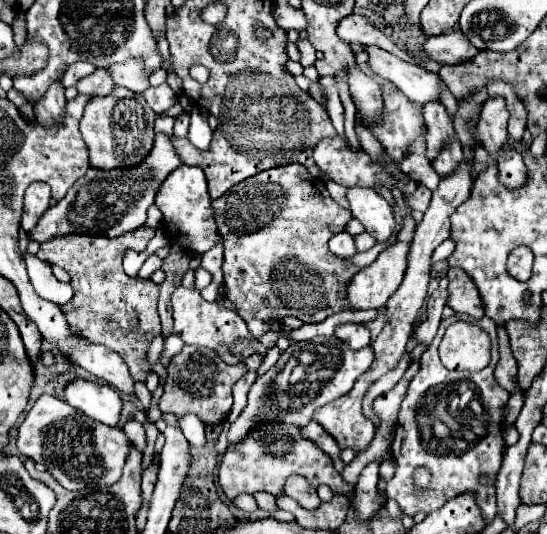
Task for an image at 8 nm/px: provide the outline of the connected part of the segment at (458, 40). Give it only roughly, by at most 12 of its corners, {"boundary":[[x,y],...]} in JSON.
{"boundary":[[460,31],[426,39],[424,53],[440,65],[472,61],[478,49]]}

